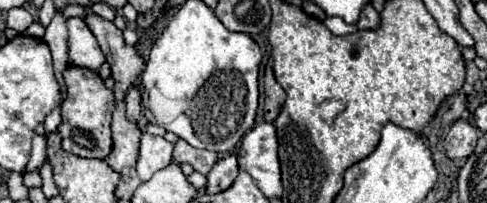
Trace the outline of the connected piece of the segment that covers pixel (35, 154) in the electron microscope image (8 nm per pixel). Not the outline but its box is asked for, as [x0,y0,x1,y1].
[26,134,46,170]

